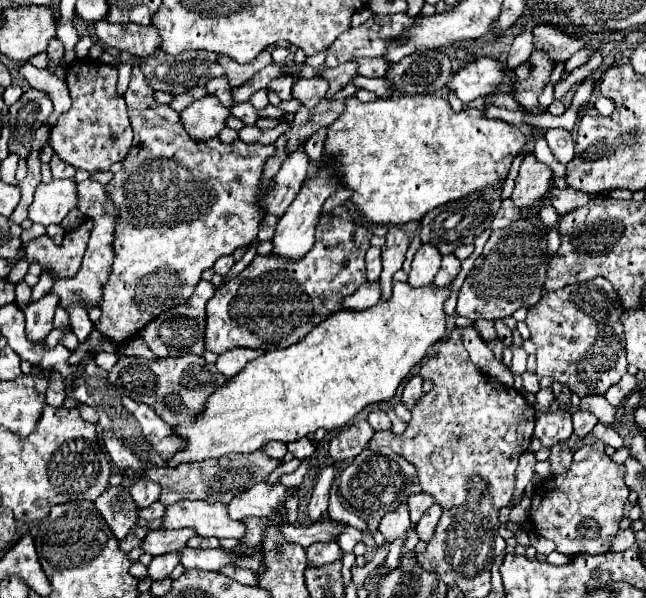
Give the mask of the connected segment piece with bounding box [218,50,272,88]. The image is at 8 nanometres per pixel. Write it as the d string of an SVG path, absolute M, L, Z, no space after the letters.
M260 52L260 56L256 56L256 60L248 62L248 64L236 64L234 60L228 60L226 56L218 58L218 64L224 68L224 76L228 78L228 84L232 88L238 88L240 84L246 84L248 80L252 80L252 76L256 72L260 72L262 68L266 68L268 64L272 64L270 52Z

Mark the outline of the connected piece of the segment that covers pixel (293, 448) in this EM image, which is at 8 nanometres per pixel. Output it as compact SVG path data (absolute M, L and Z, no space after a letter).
M300 438L300 440L296 440L296 442L292 442L292 444L288 444L286 446L288 448L288 452L292 452L296 458L308 458L308 456L312 456L314 454L314 446L312 446L312 442L308 440L308 438Z

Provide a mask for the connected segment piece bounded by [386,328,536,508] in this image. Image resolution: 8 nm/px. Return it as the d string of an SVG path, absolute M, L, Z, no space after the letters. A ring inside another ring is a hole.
M454 328L450 336L440 342L434 354L426 358L429 359L422 363L419 374L425 381L430 380L434 388L432 392L422 396L412 408L412 420L408 422L408 428L404 430L404 434L400 436L390 434L390 438L386 440L386 446L392 448L398 456L406 458L416 468L418 484L422 492L432 494L442 508L452 508L466 500L468 478L472 474L482 476L482 480L490 488L494 506L504 508L514 494L514 470L518 466L518 458L522 452L530 448L530 436L536 420L534 406L528 404L518 390L500 384L492 376L480 374L480 370L470 362L466 348L462 346L460 328ZM444 372L448 372L450 378L446 378Z

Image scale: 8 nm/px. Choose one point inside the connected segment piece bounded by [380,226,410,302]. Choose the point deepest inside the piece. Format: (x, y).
(397, 242)

